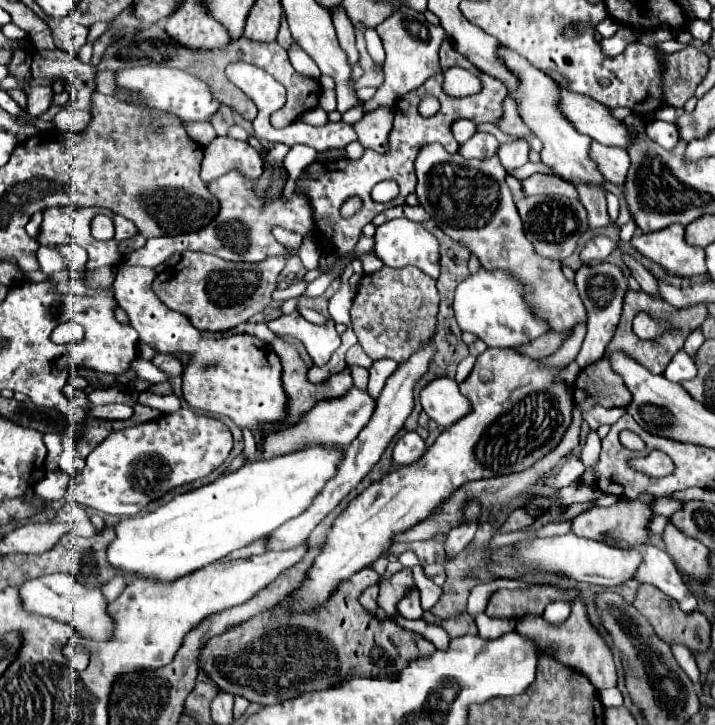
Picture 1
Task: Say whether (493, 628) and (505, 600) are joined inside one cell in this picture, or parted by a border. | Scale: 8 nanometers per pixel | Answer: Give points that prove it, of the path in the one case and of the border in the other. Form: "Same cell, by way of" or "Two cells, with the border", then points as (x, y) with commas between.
Two cells, with the border (485, 612), (489, 617), (516, 620)

